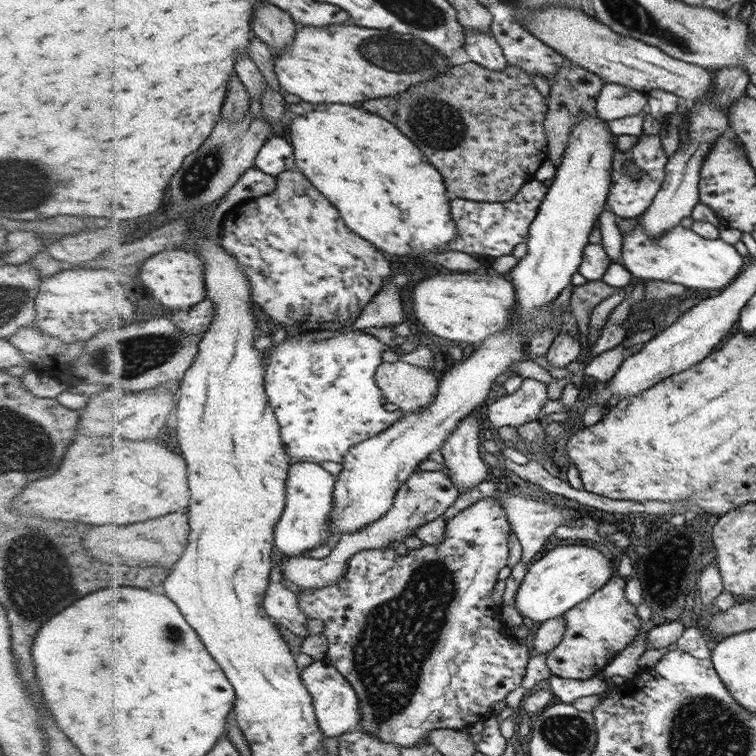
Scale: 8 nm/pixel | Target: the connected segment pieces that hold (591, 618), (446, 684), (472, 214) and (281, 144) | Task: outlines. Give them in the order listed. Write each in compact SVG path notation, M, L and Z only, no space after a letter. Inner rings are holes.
M615 576L604 587L594 592L563 615L566 630L560 644L547 654L546 662L552 675L560 678L586 680L602 672L605 666L634 641L642 621L638 620L637 607L631 605L624 594L627 581Z
M498 490L495 496L485 497L462 510L447 523L445 523L444 540L437 545L422 545L417 549L409 549L408 554L400 555L390 547L377 548L372 550L361 550L350 561L350 568L346 576L338 583L326 588L303 588L303 593L299 596L301 607L305 609L309 618L324 620L326 622L326 632L329 638L330 648L327 662L338 667L338 670L349 677L350 682L358 691L358 700L361 710L360 725L364 732L376 735L389 743L403 747L419 747L429 743L430 732L438 729L461 729L472 725L478 720L482 721L484 716L488 717L495 702L505 700L506 694L516 690L522 684L522 678L526 674L526 664L531 656L528 648L522 642L510 640L502 632L502 614L500 606L494 604L492 600L492 590L494 584L498 582L498 574L502 568L508 566L508 537L512 531L512 525L508 515L501 507L500 497L507 497L506 493ZM434 622L440 622L440 638L448 638L452 646L434 646Z
M534 179L526 183L513 196L513 199L508 201L482 202L466 200L465 197L450 197L449 203L452 205L453 220L457 223L459 235L453 242L438 248L438 251L434 253L460 250L460 252L466 252L481 260L512 254L516 244L529 239L529 226L537 218L542 201L548 191L542 182Z
M275 134L257 156L256 167L275 177L297 169L295 148L290 138Z

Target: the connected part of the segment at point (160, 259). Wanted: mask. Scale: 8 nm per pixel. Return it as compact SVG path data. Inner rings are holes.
M173 247L150 257L150 260L145 261L134 271L137 278L144 278L140 281L144 282L145 286L150 286L154 290L154 292L150 292L152 296L173 310L189 311L193 306L204 302L209 295L207 266L198 253ZM136 270L142 270L142 276Z

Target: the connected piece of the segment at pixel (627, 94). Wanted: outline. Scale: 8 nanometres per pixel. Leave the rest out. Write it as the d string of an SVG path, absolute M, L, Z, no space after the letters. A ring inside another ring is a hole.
M605 83L601 94L597 96L597 116L602 120L618 120L626 116L634 116L644 110L647 105L645 94L626 85Z

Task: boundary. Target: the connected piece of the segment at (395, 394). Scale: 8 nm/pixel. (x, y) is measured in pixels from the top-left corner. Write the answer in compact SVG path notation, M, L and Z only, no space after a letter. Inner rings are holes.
M401 361L382 363L376 378L387 402L398 406L404 414L428 409L440 387L439 375Z

